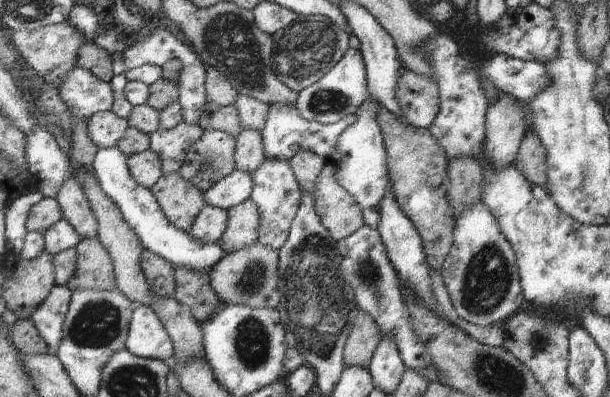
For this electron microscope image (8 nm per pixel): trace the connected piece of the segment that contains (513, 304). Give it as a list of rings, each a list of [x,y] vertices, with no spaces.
[[[479,201],[470,206],[455,219],[455,222],[452,248],[440,267],[440,274],[451,303],[457,315],[470,324],[483,327],[493,326],[496,321],[502,324],[525,306],[515,250],[501,233],[500,225],[484,202]]]

